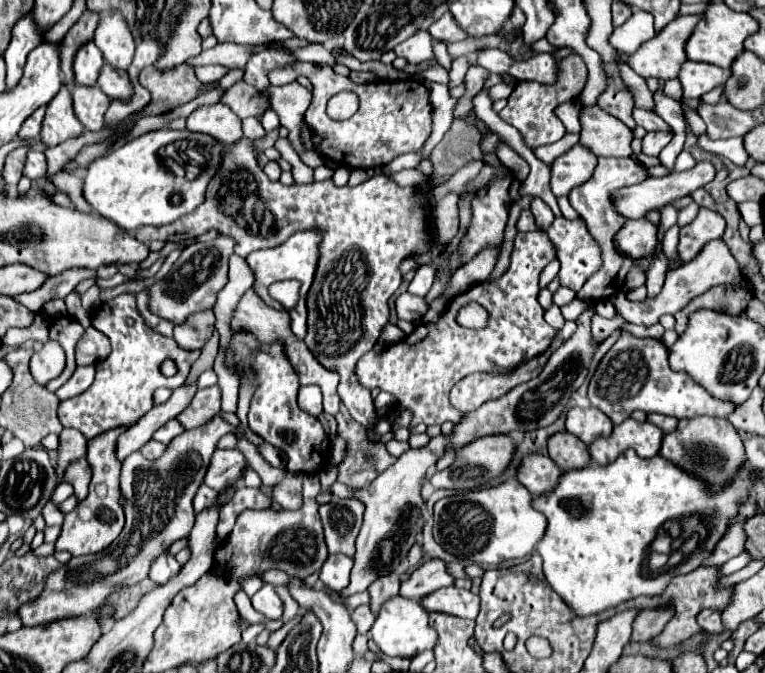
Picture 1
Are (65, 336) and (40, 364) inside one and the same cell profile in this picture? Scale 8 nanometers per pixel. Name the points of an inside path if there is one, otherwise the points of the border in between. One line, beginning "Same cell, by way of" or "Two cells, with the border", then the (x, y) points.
Two cells, with the border (46, 387), (52, 380), (58, 378), (58, 376), (62, 374), (64, 368), (66, 367), (64, 349), (57, 342), (54, 342), (53, 340), (49, 339)

